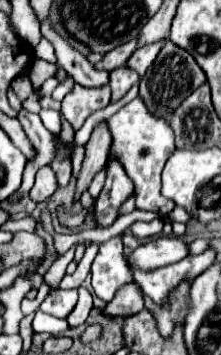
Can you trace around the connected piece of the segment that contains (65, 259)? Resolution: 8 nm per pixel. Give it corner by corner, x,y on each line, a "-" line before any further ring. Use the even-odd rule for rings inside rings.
82,241
82,243
76,243
76,245
72,245
64,255
60,255
52,265
50,265
50,269
46,271
46,275
44,275
44,279
52,285
52,287
58,287
58,283
60,283
60,279
64,277
64,271
66,271
66,267
68,267
68,263
74,259
74,251
76,251
76,247
78,245
88,245
88,241

